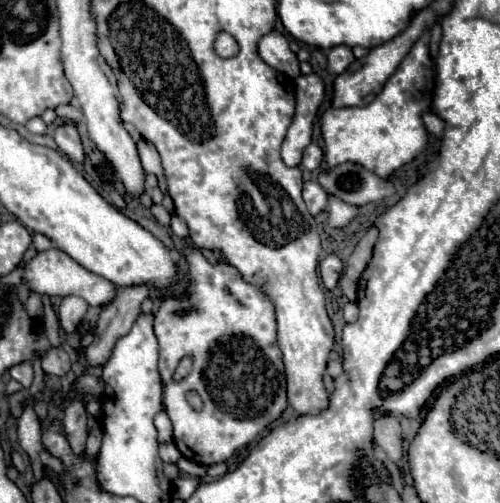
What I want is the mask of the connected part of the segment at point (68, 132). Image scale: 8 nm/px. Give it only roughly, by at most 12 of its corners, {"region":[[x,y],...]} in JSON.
{"region":[[73,124],[55,130],[59,152],[83,164],[83,144]]}

